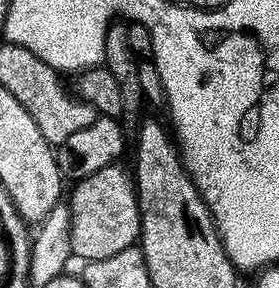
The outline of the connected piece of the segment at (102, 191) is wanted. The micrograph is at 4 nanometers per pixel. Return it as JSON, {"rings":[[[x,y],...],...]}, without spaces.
{"rings":[[[123,164],[106,166],[93,176],[80,178],[71,194],[71,253],[84,263],[117,256],[139,241],[139,197],[135,195],[132,171]]]}

